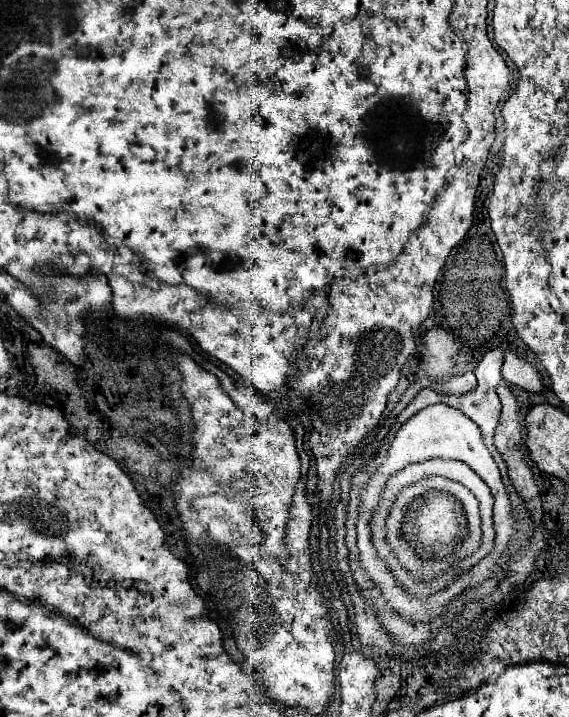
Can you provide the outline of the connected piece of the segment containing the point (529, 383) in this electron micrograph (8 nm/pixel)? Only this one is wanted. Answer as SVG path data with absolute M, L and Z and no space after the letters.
M506 351L506 359L504 359L504 367L502 367L502 377L510 385L524 387L530 393L540 393L544 389L542 375L538 373L538 369L534 365L530 365L528 361L518 359L510 351Z

